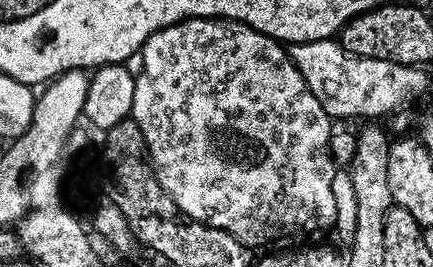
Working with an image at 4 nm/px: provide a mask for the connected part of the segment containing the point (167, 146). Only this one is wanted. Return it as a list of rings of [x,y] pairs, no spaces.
[[[191,17],[187,21],[180,21],[177,25],[166,25],[164,29],[155,31],[150,35],[146,39],[143,48],[141,48],[139,60],[141,60],[141,73],[139,69],[139,72],[136,74],[135,103],[133,104],[131,119],[137,124],[139,131],[143,131],[143,139],[149,148],[149,161],[153,168],[156,169],[158,179],[160,179],[165,190],[171,195],[171,199],[175,199],[177,206],[187,215],[191,215],[191,219],[199,219],[199,223],[210,225],[211,227],[219,227],[223,231],[235,235],[235,239],[239,239],[239,243],[250,247],[269,245],[272,241],[289,241],[292,237],[309,237],[312,233],[321,233],[324,229],[327,229],[327,231],[333,229],[333,224],[335,223],[335,195],[331,195],[331,183],[333,182],[335,166],[333,166],[333,157],[329,154],[329,124],[331,124],[331,118],[329,114],[323,111],[323,107],[319,107],[319,99],[315,99],[315,95],[311,95],[307,83],[303,83],[303,75],[299,75],[295,63],[291,63],[286,46],[282,42],[275,41],[273,38],[255,31],[252,27],[244,25],[241,21],[226,21],[212,17]]]

